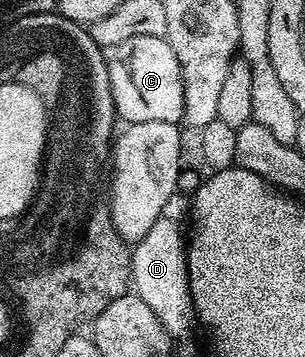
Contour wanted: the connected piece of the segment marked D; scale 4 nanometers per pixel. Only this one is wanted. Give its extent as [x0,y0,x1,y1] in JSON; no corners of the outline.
[131,216,196,329]

